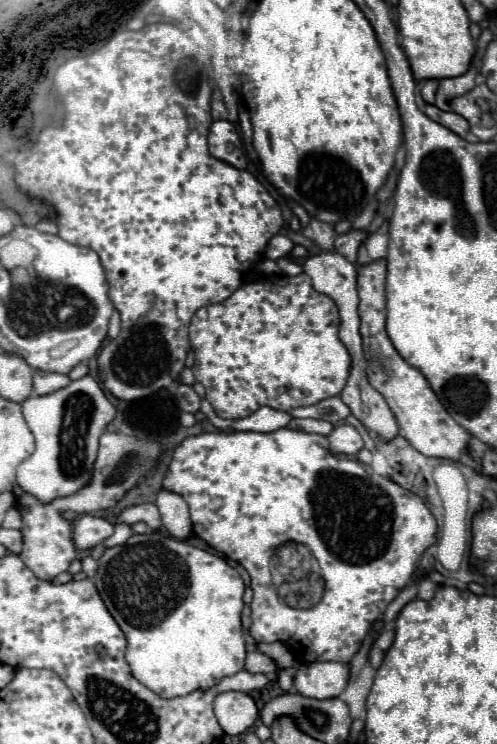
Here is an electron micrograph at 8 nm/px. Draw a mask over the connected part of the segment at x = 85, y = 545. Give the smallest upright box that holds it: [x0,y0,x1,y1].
[74,515,114,551]

